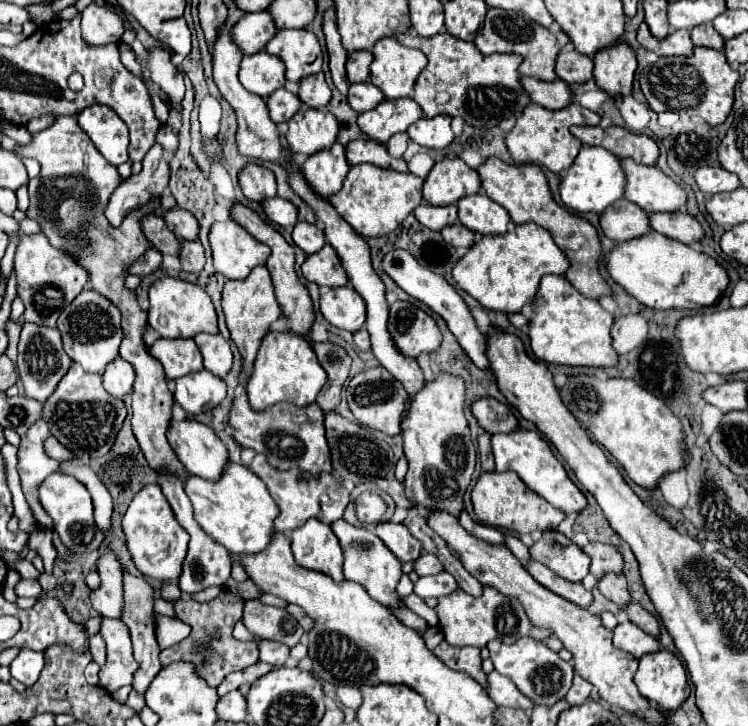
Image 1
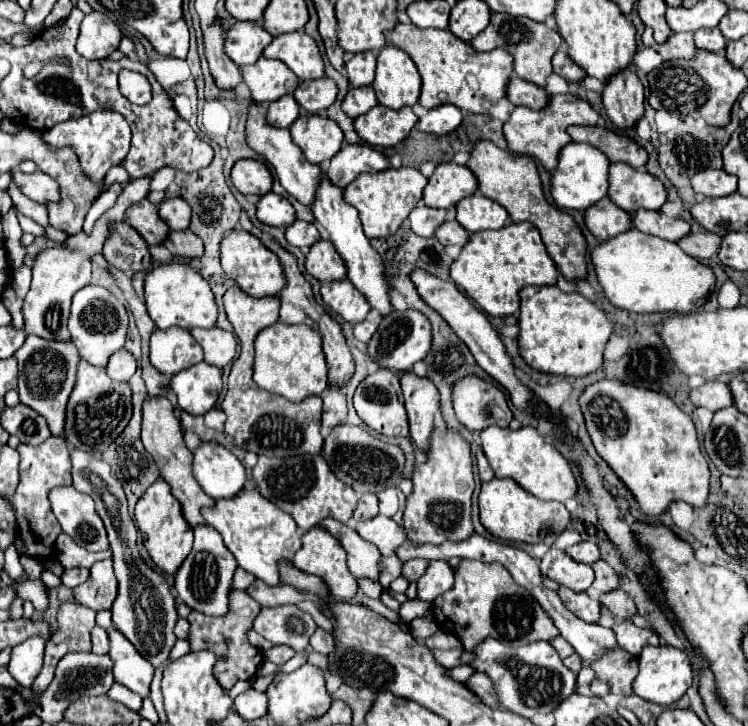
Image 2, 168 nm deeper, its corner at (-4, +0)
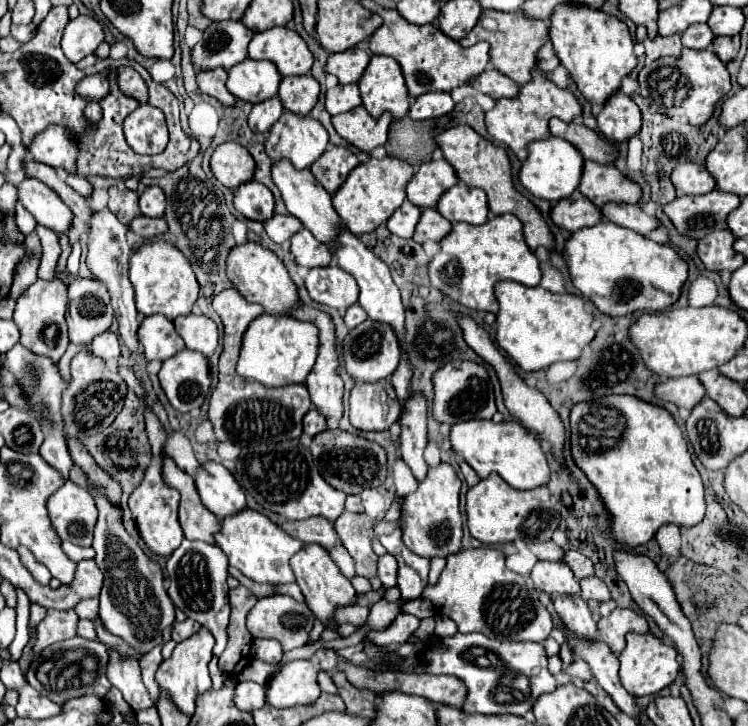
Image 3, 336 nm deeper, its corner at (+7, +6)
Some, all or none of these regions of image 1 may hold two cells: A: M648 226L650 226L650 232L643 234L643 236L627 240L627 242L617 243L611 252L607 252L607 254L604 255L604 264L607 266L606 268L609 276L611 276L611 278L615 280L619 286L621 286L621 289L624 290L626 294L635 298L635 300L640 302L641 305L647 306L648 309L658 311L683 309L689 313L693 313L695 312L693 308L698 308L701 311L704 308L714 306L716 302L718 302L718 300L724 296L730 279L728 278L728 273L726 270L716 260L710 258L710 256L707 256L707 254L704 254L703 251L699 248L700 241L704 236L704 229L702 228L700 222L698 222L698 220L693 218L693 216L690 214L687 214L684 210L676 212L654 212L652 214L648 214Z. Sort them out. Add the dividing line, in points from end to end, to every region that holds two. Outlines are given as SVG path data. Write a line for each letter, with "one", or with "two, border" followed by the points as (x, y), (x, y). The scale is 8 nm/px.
A: two, border (650, 230), (653, 229), (682, 243), (698, 247)

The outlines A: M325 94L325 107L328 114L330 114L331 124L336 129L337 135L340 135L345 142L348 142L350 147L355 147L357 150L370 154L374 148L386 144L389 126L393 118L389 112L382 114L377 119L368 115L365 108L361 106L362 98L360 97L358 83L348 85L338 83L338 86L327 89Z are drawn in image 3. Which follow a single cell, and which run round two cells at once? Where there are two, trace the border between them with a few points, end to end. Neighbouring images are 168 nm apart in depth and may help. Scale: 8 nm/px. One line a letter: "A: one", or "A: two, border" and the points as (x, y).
A: two, border (360, 106), (357, 105), (348, 111), (343, 111), (331, 117)

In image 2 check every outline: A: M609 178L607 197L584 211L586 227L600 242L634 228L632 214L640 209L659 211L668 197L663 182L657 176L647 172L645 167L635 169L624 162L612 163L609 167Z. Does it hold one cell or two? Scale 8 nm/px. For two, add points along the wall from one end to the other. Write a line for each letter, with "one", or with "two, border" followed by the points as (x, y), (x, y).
A: two, border (607, 197), (619, 207), (631, 214)

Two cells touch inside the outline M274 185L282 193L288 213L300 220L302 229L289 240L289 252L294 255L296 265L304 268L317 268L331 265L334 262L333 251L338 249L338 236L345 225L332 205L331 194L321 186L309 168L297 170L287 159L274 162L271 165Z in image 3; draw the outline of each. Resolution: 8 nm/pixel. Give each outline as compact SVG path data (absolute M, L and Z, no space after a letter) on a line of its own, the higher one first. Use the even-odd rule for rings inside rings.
M287 159L274 162L271 165L274 185L282 193L288 213L300 220L302 227L306 228L318 242L325 244L329 251L335 251L339 247L338 236L343 232L345 225L332 205L331 194L321 186L309 168L297 170Z
M306 228L300 229L288 242L289 252L294 255L296 265L304 268L317 268L331 265L334 262L333 251L314 238Z

